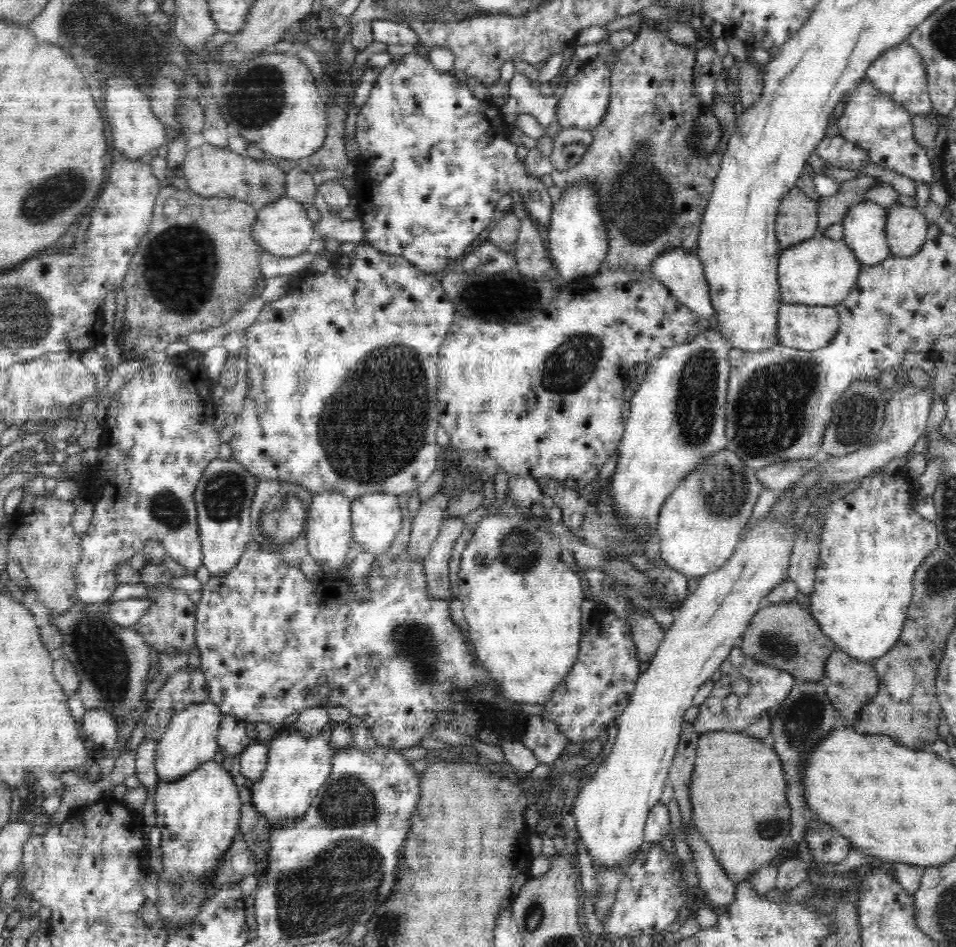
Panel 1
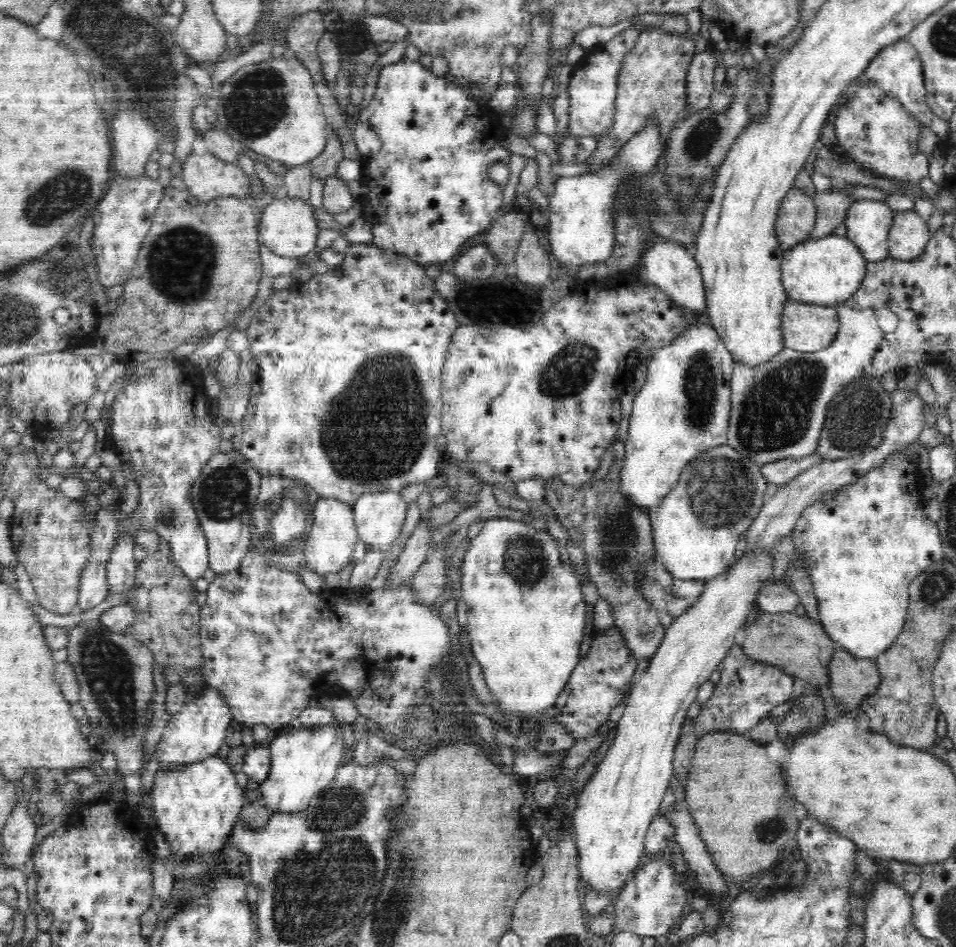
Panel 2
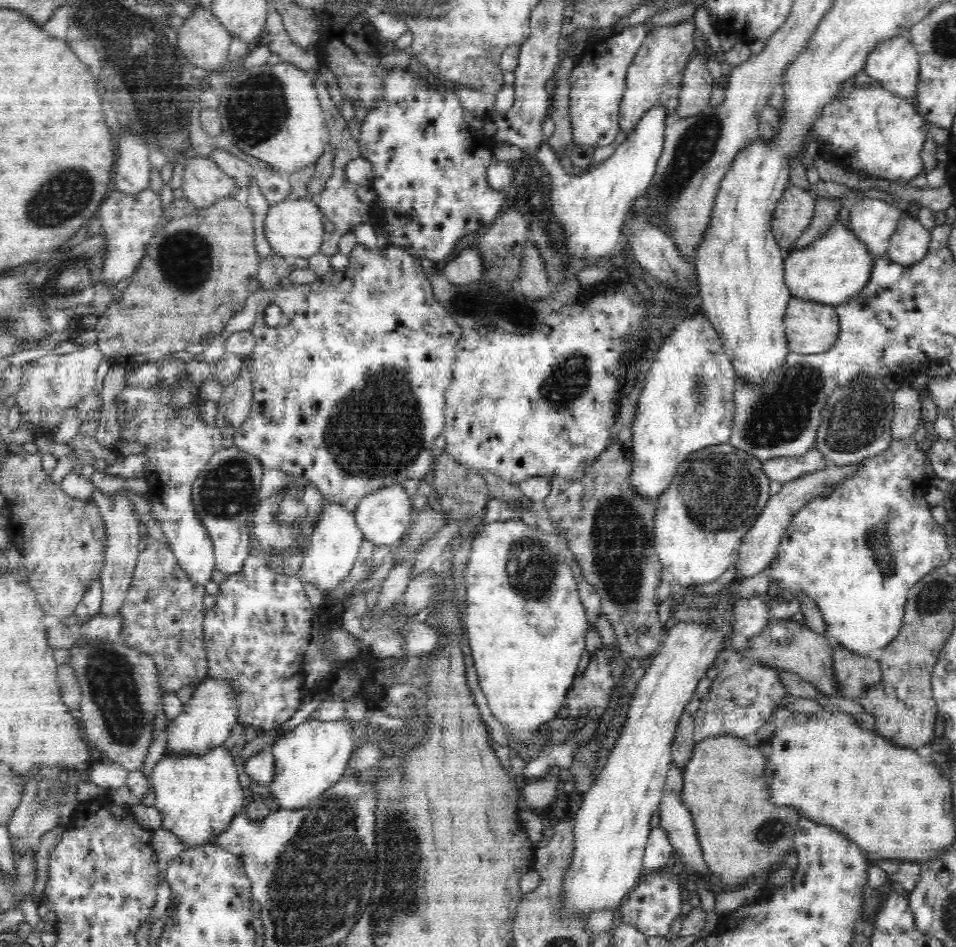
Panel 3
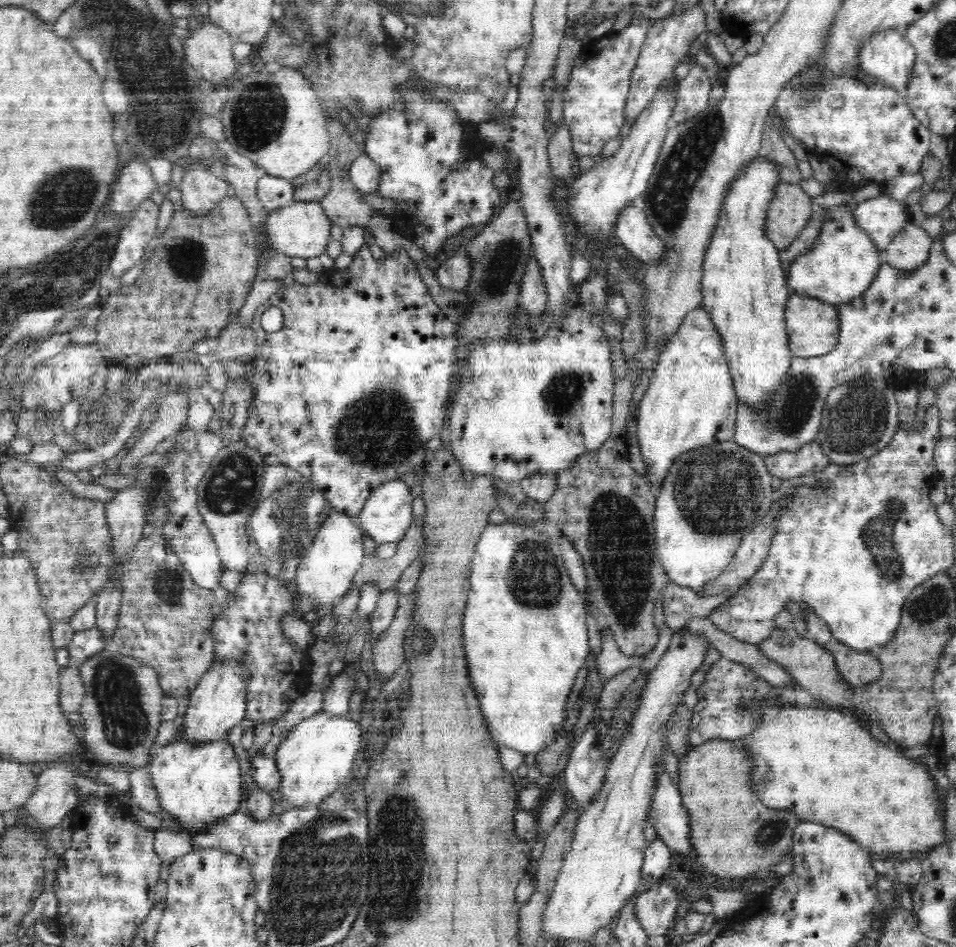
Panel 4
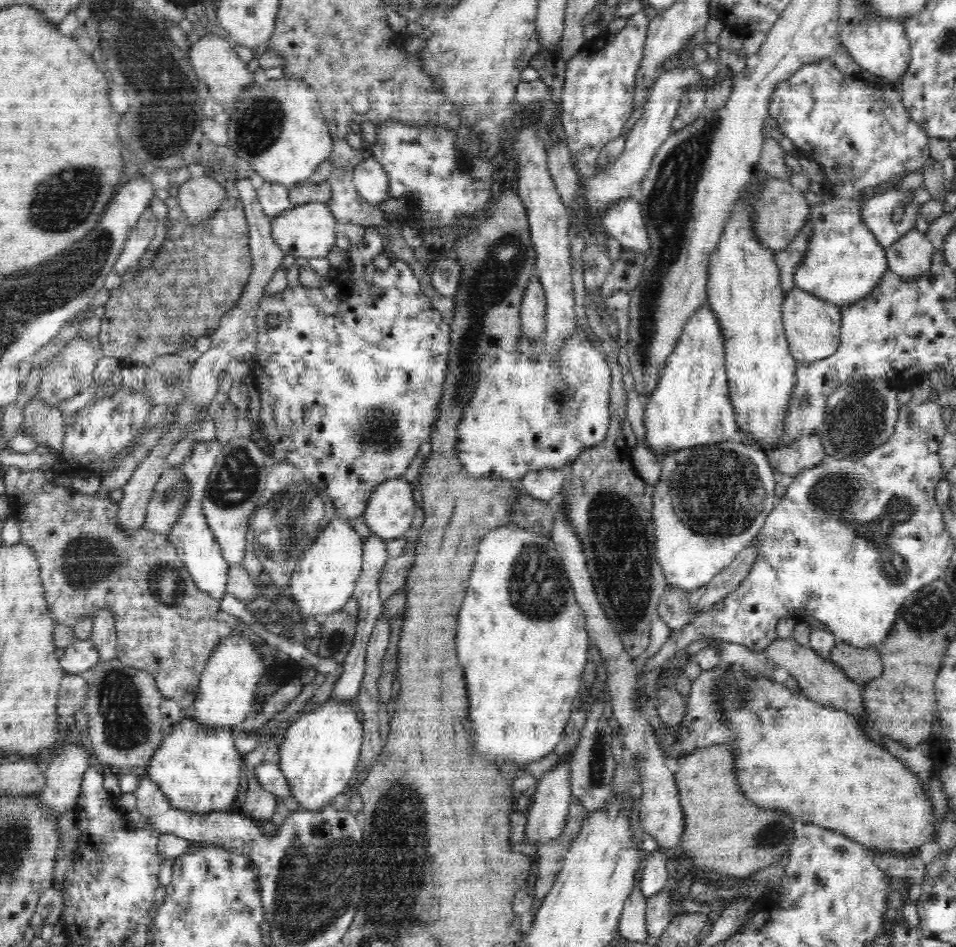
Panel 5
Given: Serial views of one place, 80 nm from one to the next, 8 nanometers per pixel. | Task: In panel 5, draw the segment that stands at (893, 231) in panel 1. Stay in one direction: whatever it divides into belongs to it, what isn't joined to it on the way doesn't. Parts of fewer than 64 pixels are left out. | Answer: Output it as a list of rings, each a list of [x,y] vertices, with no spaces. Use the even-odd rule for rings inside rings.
[[[917,230],[885,248],[888,269],[904,281],[916,281],[931,267],[935,250],[930,239]]]

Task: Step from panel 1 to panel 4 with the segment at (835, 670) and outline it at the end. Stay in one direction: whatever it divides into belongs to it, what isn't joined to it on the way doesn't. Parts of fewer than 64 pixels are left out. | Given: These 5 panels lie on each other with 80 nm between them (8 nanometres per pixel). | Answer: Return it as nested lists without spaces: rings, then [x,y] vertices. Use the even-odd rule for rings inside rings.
[[[838,642],[831,654],[840,675],[852,688],[864,687],[883,675],[881,663],[870,651],[858,652]]]

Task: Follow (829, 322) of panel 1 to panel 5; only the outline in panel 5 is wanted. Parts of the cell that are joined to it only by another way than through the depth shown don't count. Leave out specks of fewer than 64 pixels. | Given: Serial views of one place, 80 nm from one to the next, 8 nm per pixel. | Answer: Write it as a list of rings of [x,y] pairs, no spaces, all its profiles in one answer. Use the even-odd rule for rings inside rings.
[[[794,288],[781,306],[783,327],[789,344],[790,354],[797,362],[816,362],[832,356],[838,350],[841,341],[840,306]]]

